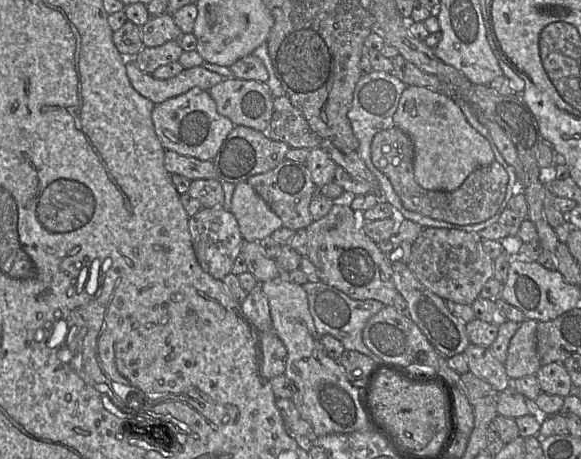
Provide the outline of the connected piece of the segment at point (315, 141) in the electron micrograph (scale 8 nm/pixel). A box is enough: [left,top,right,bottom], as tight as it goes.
[262,96,324,148]

